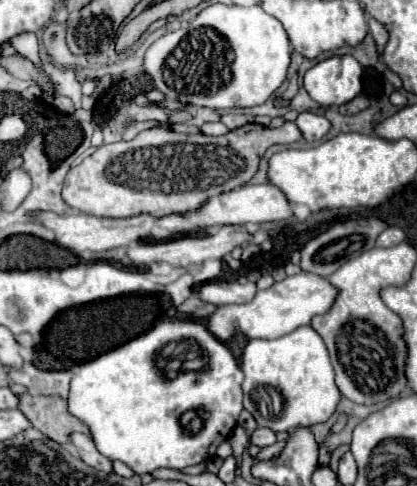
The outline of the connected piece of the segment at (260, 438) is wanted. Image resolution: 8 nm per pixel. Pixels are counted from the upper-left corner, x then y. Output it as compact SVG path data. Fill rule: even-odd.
M255 428L251 432L251 444L263 448L263 446L269 446L275 442L275 432L269 430L269 428Z

